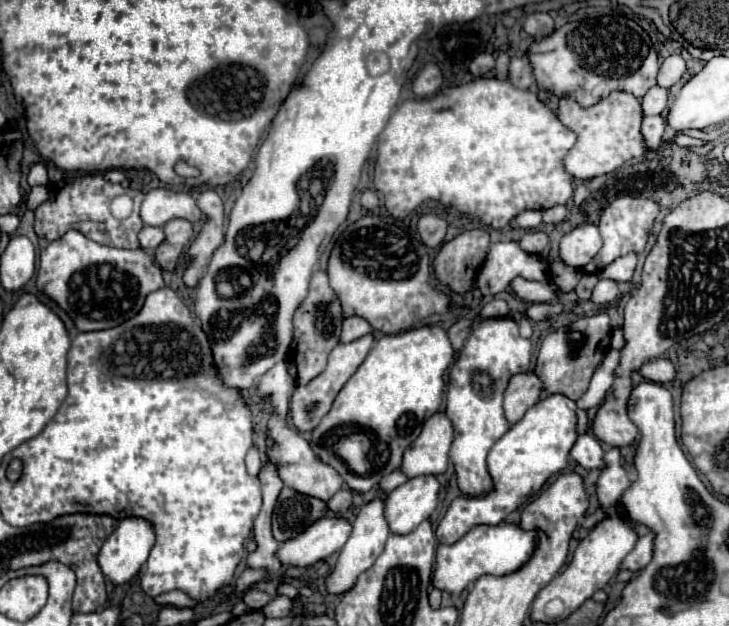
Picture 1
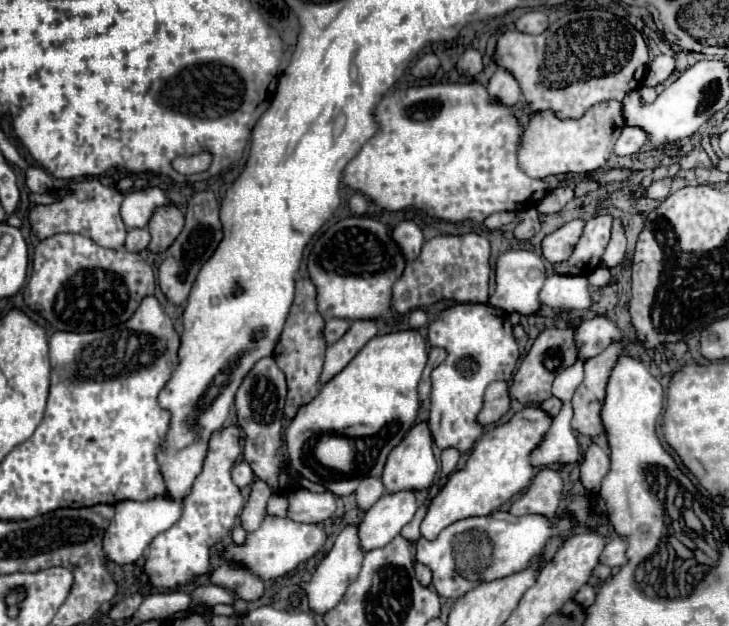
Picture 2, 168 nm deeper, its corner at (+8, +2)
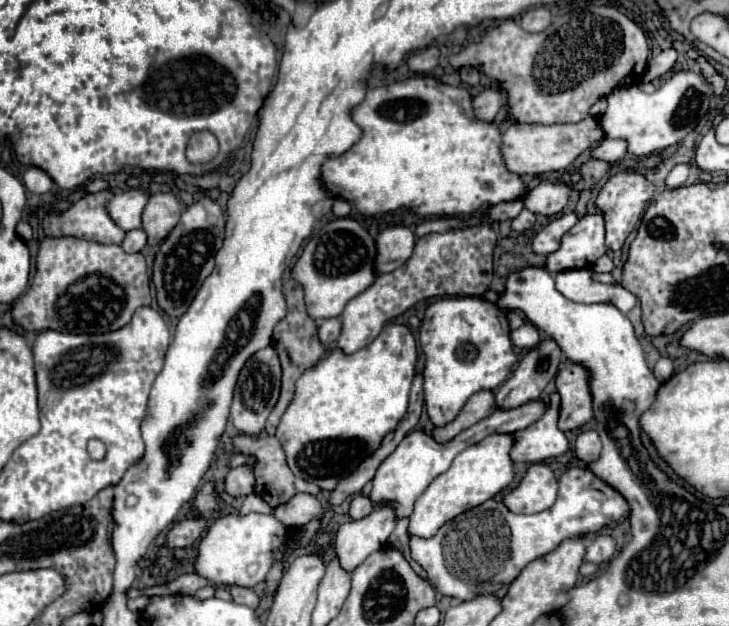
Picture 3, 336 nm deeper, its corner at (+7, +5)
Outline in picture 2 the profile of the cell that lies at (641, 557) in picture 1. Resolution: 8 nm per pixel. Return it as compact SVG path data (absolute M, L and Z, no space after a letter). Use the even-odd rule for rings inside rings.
M618 536L614 540L610 540L600 556L600 562L610 566L610 568L616 568L616 566L622 566L626 564L626 548L628 548L628 542L626 538Z

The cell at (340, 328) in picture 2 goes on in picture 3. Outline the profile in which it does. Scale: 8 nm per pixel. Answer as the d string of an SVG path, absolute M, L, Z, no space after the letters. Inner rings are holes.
M339 317L323 319L317 323L317 337L323 347L327 347L327 349L335 347L339 335L341 335L341 319Z

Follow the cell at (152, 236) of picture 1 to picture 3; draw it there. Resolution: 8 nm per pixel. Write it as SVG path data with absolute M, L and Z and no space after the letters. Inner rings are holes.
M135 229L135 231L127 231L121 247L125 253L139 253L143 247L147 245L147 235L143 229Z

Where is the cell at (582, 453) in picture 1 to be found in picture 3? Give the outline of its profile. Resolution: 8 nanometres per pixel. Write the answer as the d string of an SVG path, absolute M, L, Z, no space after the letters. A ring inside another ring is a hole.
M551 395L549 411L529 425L527 429L519 429L513 433L513 447L511 447L511 461L513 463L535 463L549 457L557 457L569 449L569 441L563 431L557 429L559 417L559 395Z

